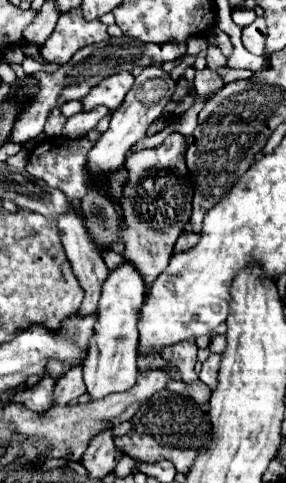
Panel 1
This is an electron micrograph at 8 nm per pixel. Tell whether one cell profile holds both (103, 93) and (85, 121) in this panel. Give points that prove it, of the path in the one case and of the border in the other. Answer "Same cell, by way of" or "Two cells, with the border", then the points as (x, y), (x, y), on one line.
Two cells, with the border (82, 111), (90, 111), (92, 110), (92, 108), (95, 108), (99, 105), (108, 107), (110, 110), (113, 111)

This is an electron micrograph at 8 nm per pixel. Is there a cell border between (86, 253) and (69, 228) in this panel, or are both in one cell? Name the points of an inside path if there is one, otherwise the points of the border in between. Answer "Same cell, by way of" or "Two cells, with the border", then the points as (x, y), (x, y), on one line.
Same cell, by way of (83, 244)

